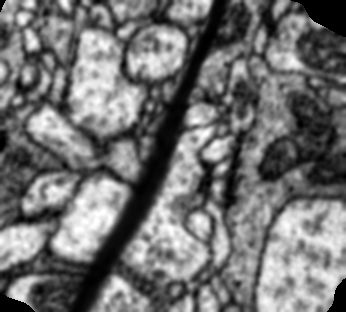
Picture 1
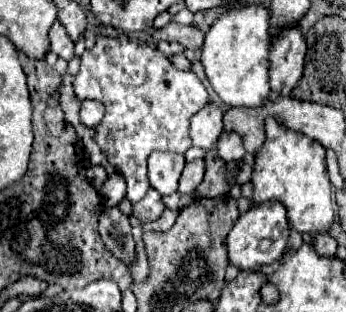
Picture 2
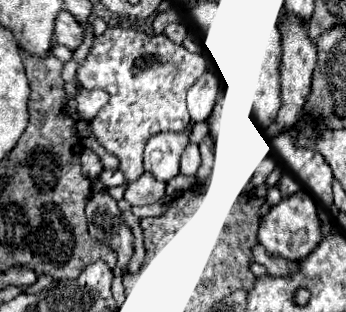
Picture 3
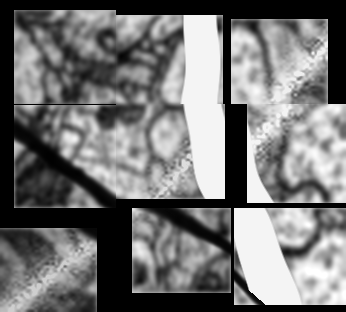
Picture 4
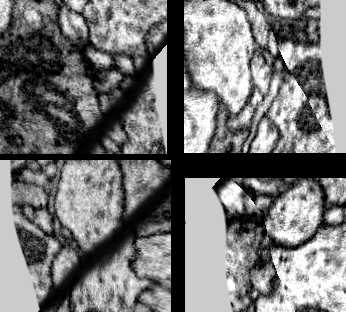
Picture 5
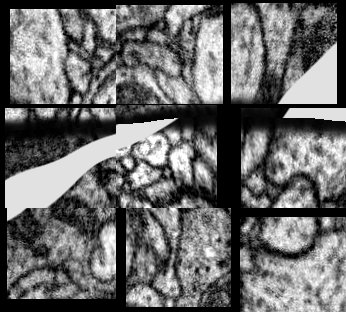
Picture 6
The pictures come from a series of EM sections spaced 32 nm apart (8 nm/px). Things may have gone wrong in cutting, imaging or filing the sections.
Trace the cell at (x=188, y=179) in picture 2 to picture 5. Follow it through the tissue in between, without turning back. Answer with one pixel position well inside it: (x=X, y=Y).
(x=230, y=192)

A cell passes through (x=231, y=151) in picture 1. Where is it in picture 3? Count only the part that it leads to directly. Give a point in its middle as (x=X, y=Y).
(x=112, y=178)

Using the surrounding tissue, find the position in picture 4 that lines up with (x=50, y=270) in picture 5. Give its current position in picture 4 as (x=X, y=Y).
(x=149, y=134)

